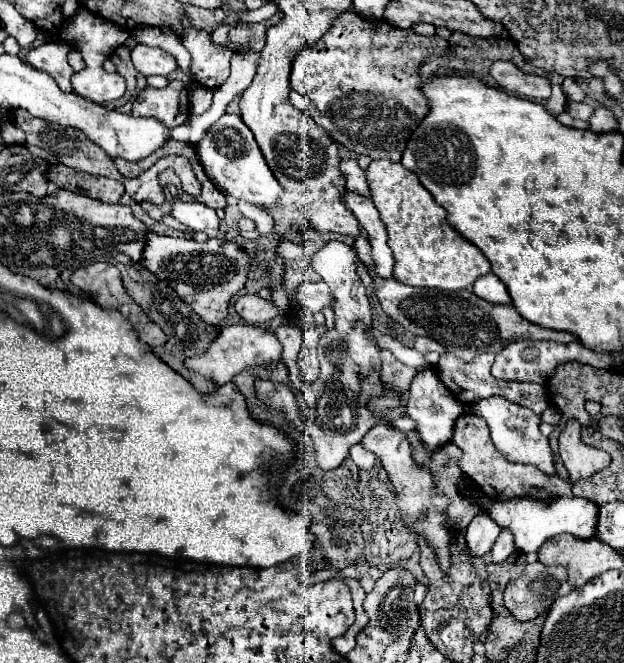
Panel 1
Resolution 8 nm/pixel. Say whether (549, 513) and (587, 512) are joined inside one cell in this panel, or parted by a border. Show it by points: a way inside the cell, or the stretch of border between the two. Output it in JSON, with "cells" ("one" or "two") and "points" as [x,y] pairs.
{"cells":"one","points":[[568,511]]}

